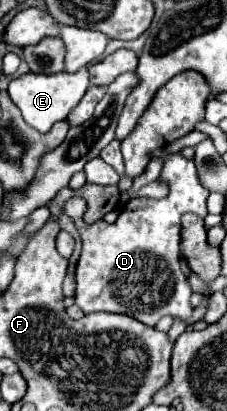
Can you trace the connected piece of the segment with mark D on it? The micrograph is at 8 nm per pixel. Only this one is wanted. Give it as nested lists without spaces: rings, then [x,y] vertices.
[[[155,150],[153,158],[163,158],[159,180],[169,186],[165,198],[133,198],[113,224],[105,220],[75,224],[83,242],[77,262],[75,304],[85,314],[99,310],[127,314],[151,328],[167,314],[179,320],[189,320],[193,314],[193,290],[179,266],[179,230],[183,214],[207,214],[205,200],[209,192],[201,186],[193,160],[181,154],[167,154],[165,150]]]

